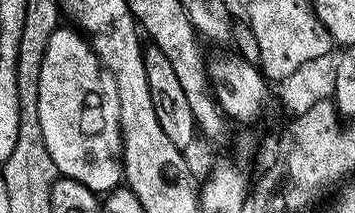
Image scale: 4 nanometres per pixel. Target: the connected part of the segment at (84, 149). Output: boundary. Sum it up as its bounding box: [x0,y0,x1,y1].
[39,29,124,196]

